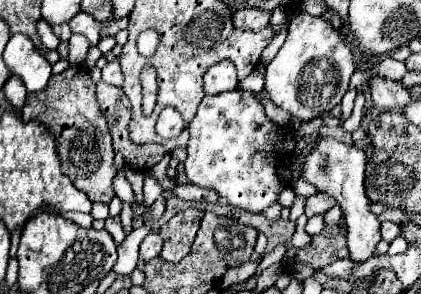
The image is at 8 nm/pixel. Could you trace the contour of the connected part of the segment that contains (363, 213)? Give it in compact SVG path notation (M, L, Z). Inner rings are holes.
M330 137L318 139L316 147L310 149L306 161L302 165L302 179L316 187L316 191L324 191L332 195L342 211L346 213L344 221L348 223L348 249L350 259L356 263L364 263L374 255L374 249L380 241L380 221L370 213L370 201L364 193L364 169L366 169L366 153L358 149L354 143L342 143Z

